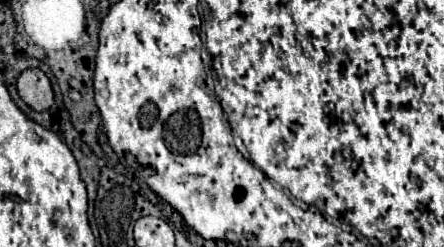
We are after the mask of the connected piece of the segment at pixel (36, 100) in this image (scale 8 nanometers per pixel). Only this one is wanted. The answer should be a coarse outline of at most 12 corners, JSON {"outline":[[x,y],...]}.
{"outline":[[39,67],[19,75],[17,91],[35,111],[55,99],[51,81]]}

